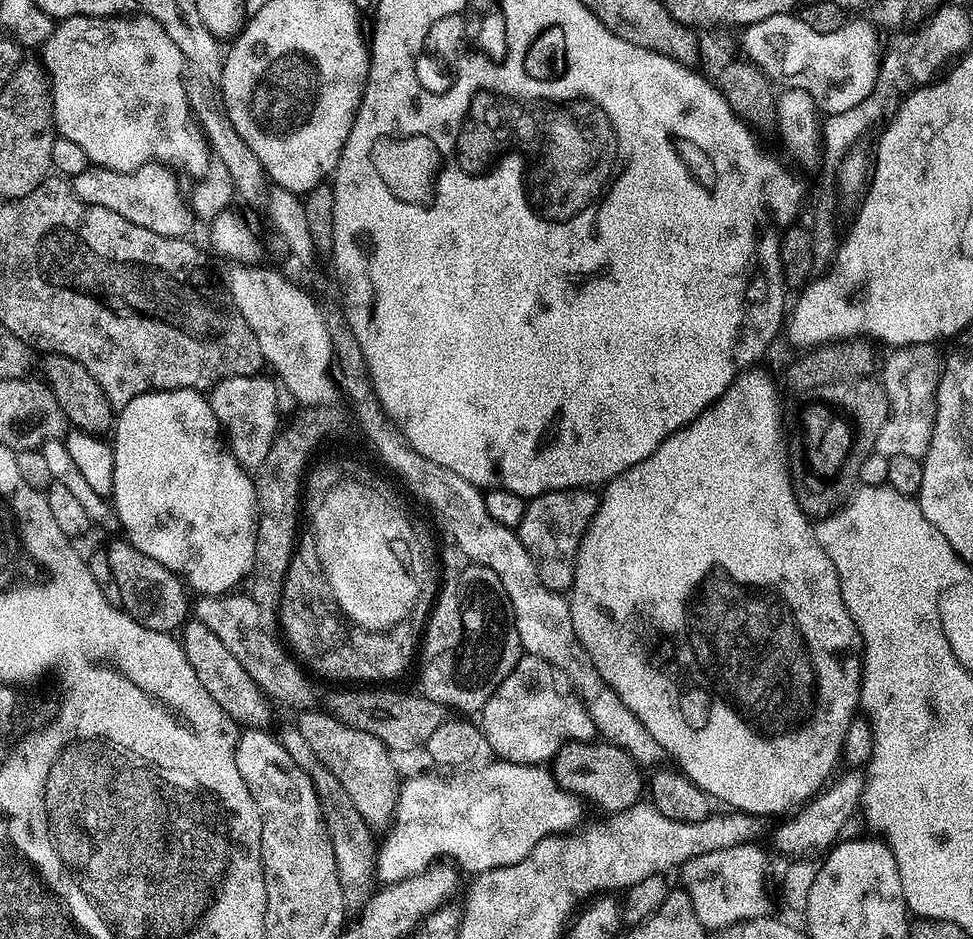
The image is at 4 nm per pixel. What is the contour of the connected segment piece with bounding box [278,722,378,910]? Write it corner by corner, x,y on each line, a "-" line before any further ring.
288,722
288,725
278,732
278,739
286,754
290,754
290,758
294,758
296,765
308,775
318,794
324,824
328,828
328,837
338,866
338,882
342,886
344,903
349,909
362,910
378,888
378,879
374,871
375,852
378,846
375,841
372,842
373,829
362,818
362,814
354,810
354,802
350,802
350,794
342,790
342,782
338,782
338,778
330,774
330,770
321,762
318,754
314,754
306,738
302,738
302,730
298,730
295,723

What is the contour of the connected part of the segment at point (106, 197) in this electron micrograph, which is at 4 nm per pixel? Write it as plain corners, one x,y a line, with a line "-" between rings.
155,162
143,164
133,172
115,172
110,168
89,166
82,174
71,177
72,192
82,202
94,206
106,206
106,210
114,210
114,214
122,214
134,226
142,226
146,230
154,230
154,234
163,236
189,235
194,213
189,201
180,193
177,173
173,169

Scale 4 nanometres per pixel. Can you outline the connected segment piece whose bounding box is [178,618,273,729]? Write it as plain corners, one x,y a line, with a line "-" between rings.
195,618
189,619
179,629
178,639
186,654
186,662
194,666
194,674
198,674
198,682
202,682
202,690
206,690
206,694
218,702
218,706
230,719
244,728
269,727
273,705
265,692
252,681
250,674
242,670
242,662
230,654
230,649
218,638
218,634
214,634
214,630
210,630
210,626

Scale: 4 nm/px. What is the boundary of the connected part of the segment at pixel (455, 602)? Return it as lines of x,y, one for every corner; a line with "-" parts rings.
471,563
462,574
458,575
458,580
453,582
451,586
441,587
440,597
437,598
436,604
431,609
430,615
426,621
426,631
422,636
422,651
418,656
418,668
420,664
420,688
419,691
426,698
430,698
434,702
441,704
445,710
457,708
457,713
472,714
468,712
479,713
486,706
486,702
494,694
494,690
498,690
498,686
512,673
514,666
520,661
522,649
520,647
520,639
518,638
518,626
516,620
512,616
512,607
510,606
510,598
506,594
506,590
502,586
502,578
498,578
498,574
494,574
494,570
490,570
481,564

